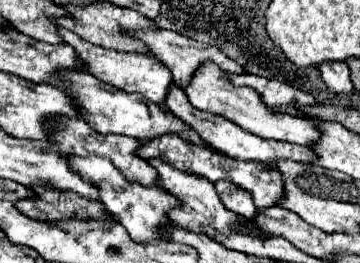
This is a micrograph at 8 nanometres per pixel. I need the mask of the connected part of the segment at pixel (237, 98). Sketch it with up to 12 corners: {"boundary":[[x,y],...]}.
{"boundary":[[203,62],[185,94],[259,138],[309,146],[315,120],[273,112]]}

